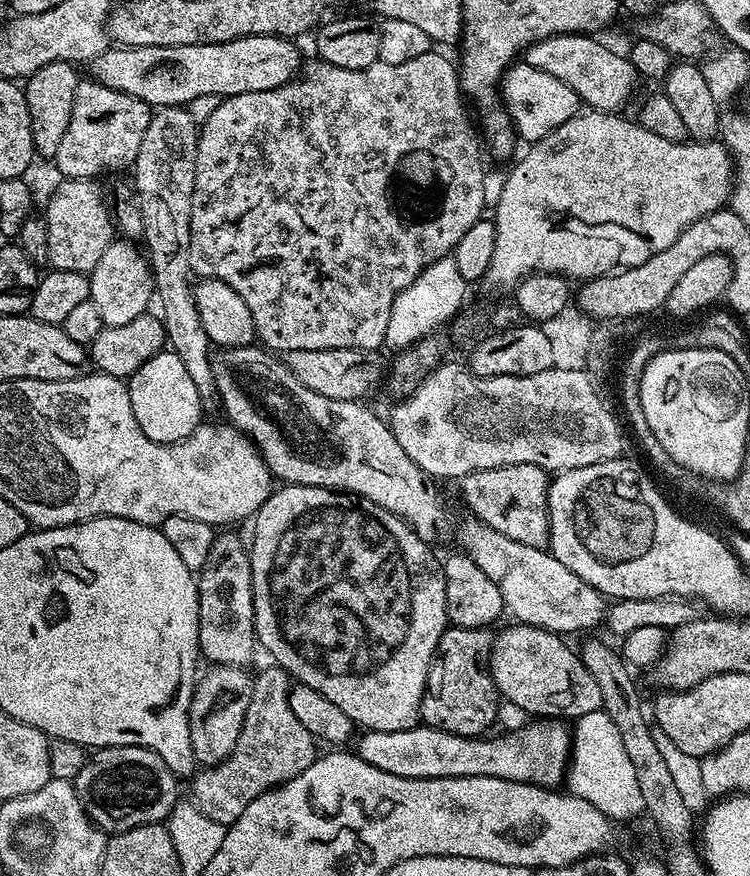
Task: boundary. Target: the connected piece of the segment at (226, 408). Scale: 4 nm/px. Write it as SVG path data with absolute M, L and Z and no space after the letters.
M249 346L246 348L229 348L220 350L215 353L212 361L212 373L214 374L214 382L217 384L217 394L220 396L220 407L226 417L227 423L238 431L243 432L249 440L255 444L256 449L260 451L260 457L266 462L266 466L271 470L273 477L277 481L284 484L305 484L306 486L314 486L315 488L335 488L345 492L351 492L353 496L365 496L370 502L374 502L378 506L382 506L386 510L390 510L398 518L402 518L413 530L418 534L418 538L435 542L440 535L448 528L448 512L444 509L444 500L436 493L436 488L431 479L424 475L424 472L414 462L410 462L410 454L406 454L406 450L402 450L402 446L398 446L398 438L394 438L389 421L384 420L376 412L371 412L367 408L367 403L358 400L335 400L334 398L322 398L322 394L314 394L314 390L302 386L302 382L298 382L298 378L294 378L294 374L290 374L290 370L284 365L283 359L277 358L271 351L265 350L260 346Z

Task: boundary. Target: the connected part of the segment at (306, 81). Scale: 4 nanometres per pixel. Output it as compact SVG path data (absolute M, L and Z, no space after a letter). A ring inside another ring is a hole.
M430 50L426 54L418 54L418 58L410 58L410 62L398 62L397 64L387 64L385 60L378 59L362 70L346 70L316 58L313 59L314 62L309 68L307 65L303 69L299 78L290 81L289 84L283 84L274 90L258 90L257 92L223 97L217 103L214 114L210 114L210 118L206 118L206 122L199 125L196 138L196 177L194 178L192 217L190 218L190 266L197 277L226 282L226 286L230 286L240 295L242 302L246 302L246 306L254 318L256 335L259 343L265 349L276 354L283 354L290 350L379 349L386 338L386 325L390 322L390 310L394 306L394 298L398 298L398 294L402 294L402 290L406 290L406 286L410 286L410 282L414 282L414 278L418 278L418 274L422 274L422 270L426 270L434 262L441 260L443 256L451 256L458 246L458 238L462 238L462 234L466 234L466 230L470 230L470 226L474 226L474 222L478 222L485 215L484 178L486 167L484 168L484 160L480 157L482 140L478 135L477 125L468 117L468 112L464 109L466 97L460 87L460 74L457 65L453 61L451 64L442 53L436 51L440 50Z

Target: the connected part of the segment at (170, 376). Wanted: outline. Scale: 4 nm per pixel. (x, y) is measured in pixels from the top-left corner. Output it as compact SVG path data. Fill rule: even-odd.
M165 350L154 354L154 358L142 362L142 366L138 366L138 370L134 370L134 374L127 377L126 383L130 394L130 406L134 406L134 418L138 418L138 426L142 426L142 434L146 434L146 438L159 444L177 444L179 440L185 440L194 429L200 427L202 411L198 386L194 386L182 358L178 358L176 352Z

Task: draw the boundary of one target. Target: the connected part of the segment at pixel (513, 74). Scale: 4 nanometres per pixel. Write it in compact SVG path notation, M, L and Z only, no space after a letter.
M523 62L513 63L504 74L498 88L502 97L502 106L512 119L512 127L521 141L535 142L546 134L558 130L562 122L570 122L570 118L578 115L582 101L566 82L554 78L554 74L546 74L546 70L534 70L534 66Z

